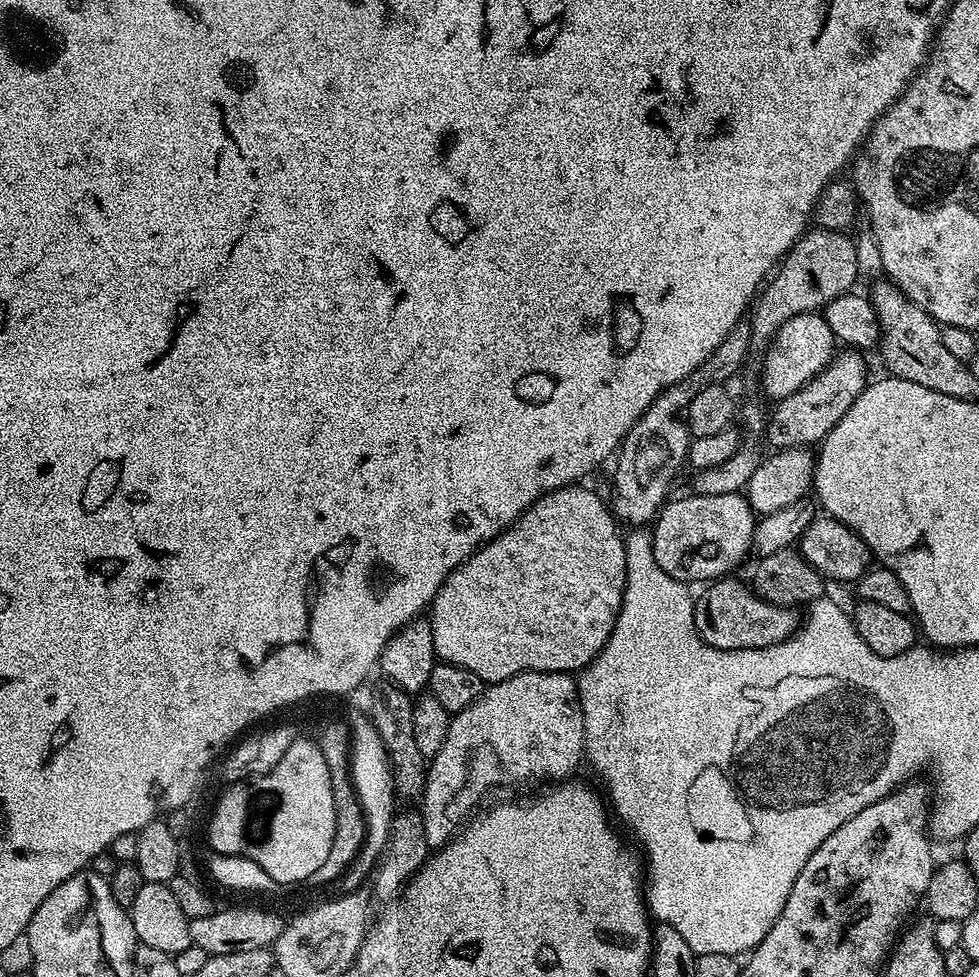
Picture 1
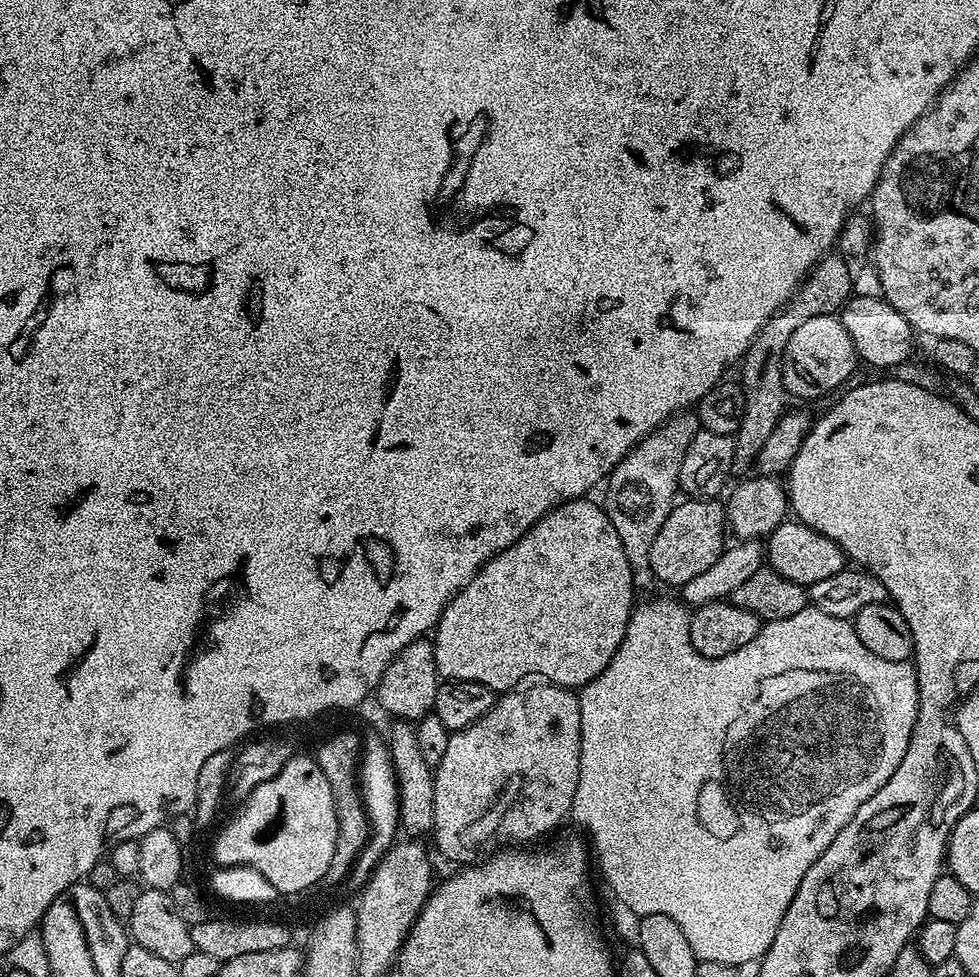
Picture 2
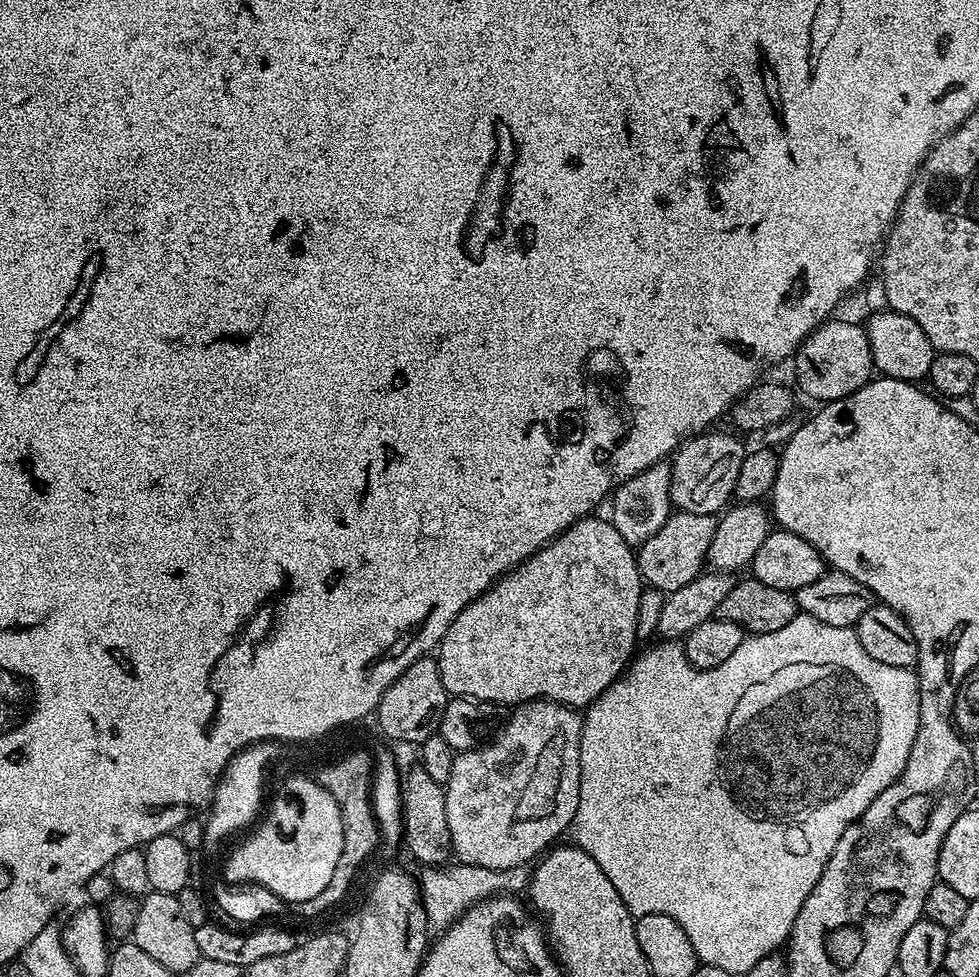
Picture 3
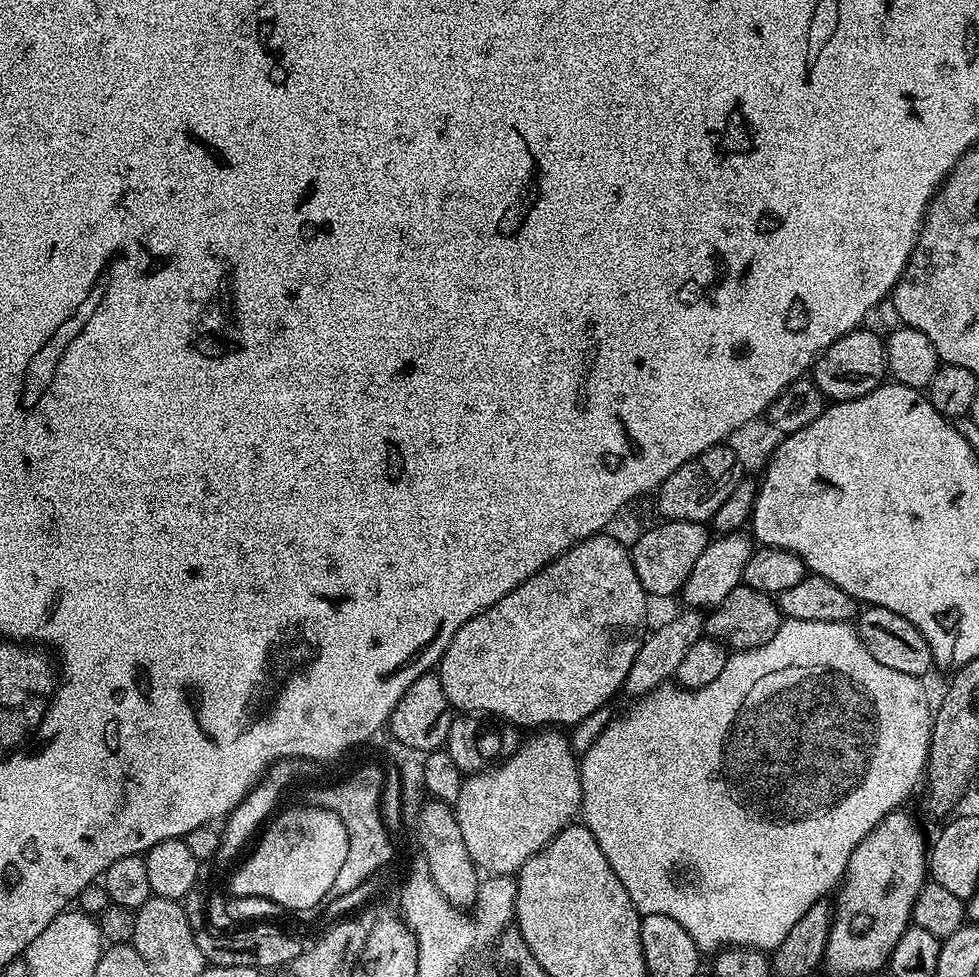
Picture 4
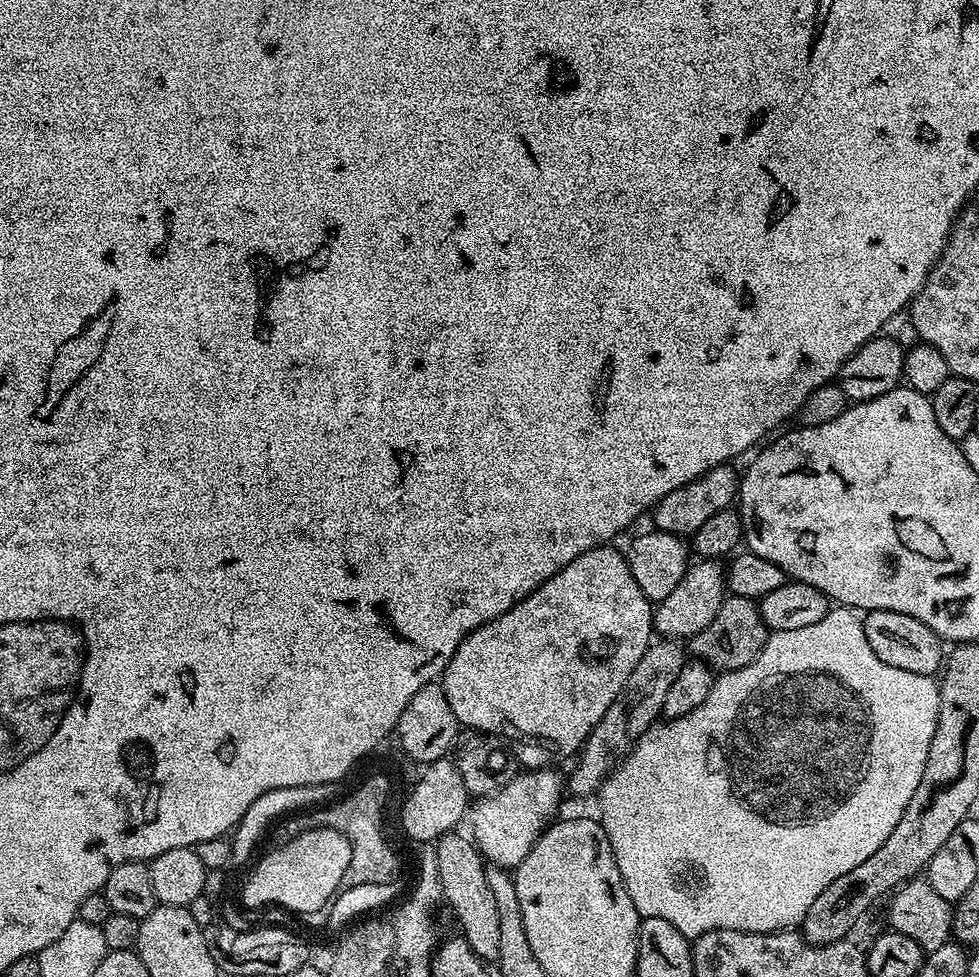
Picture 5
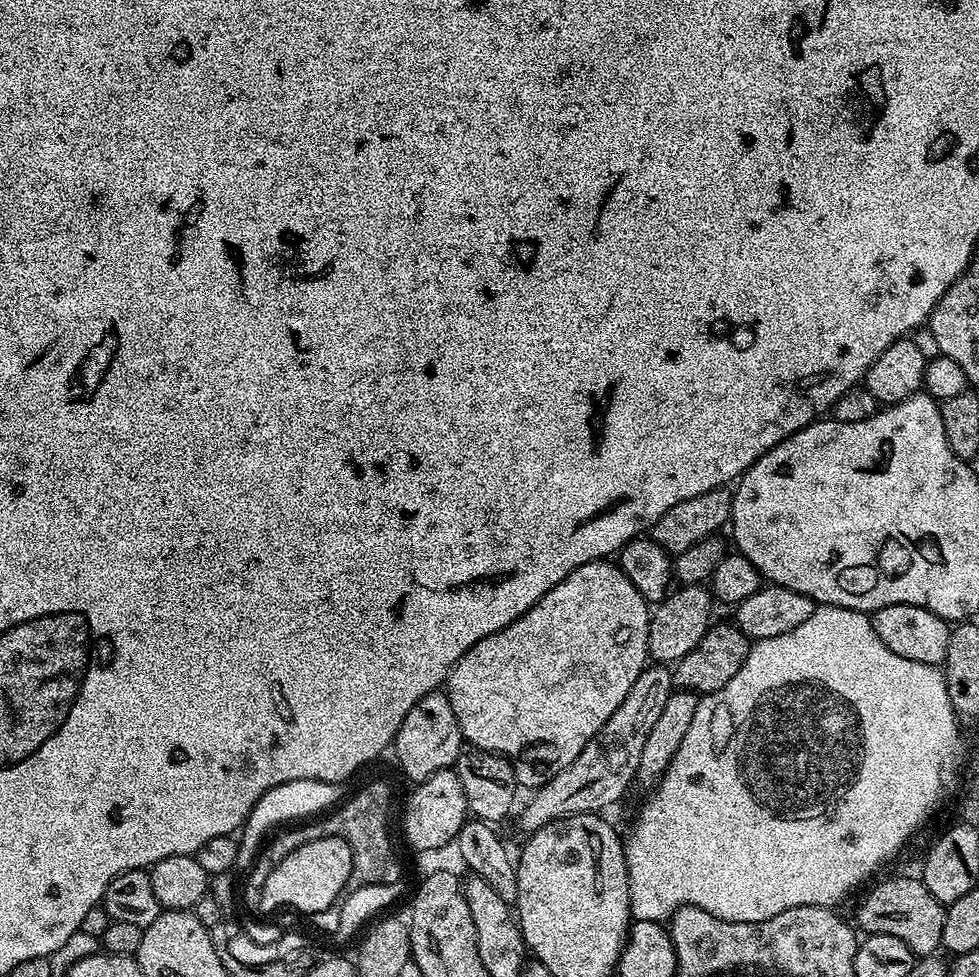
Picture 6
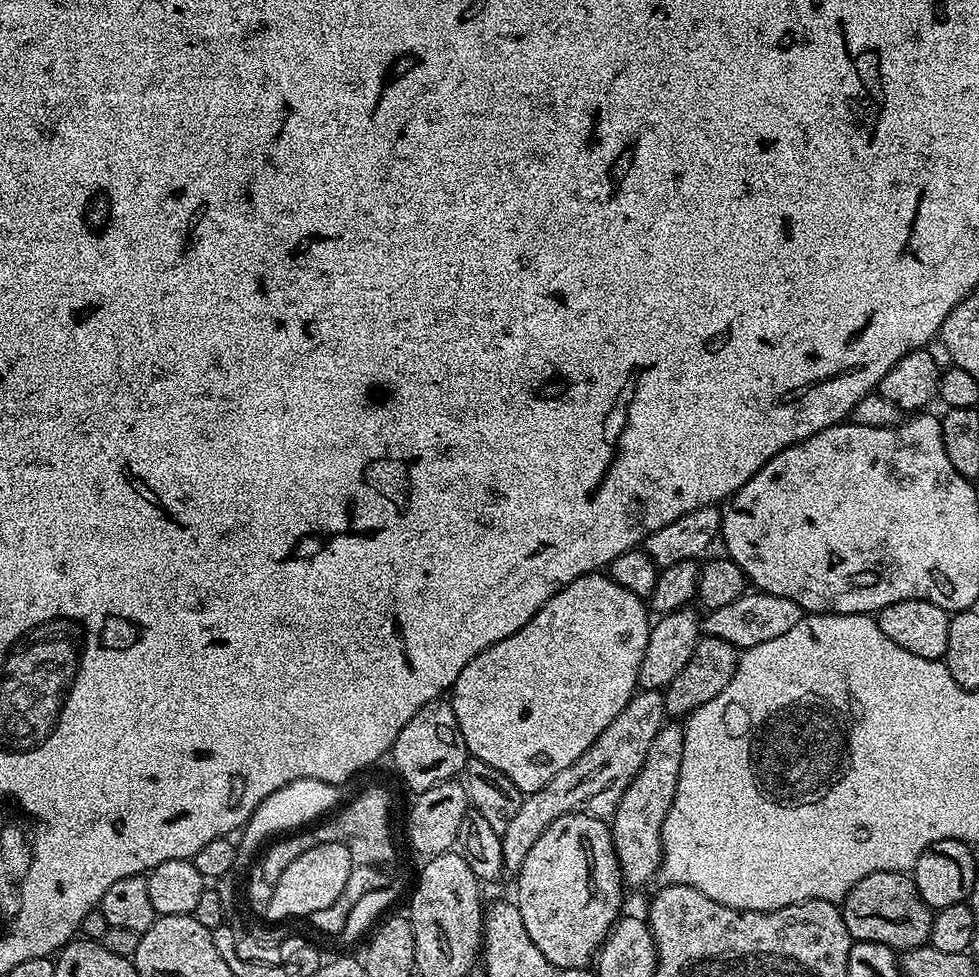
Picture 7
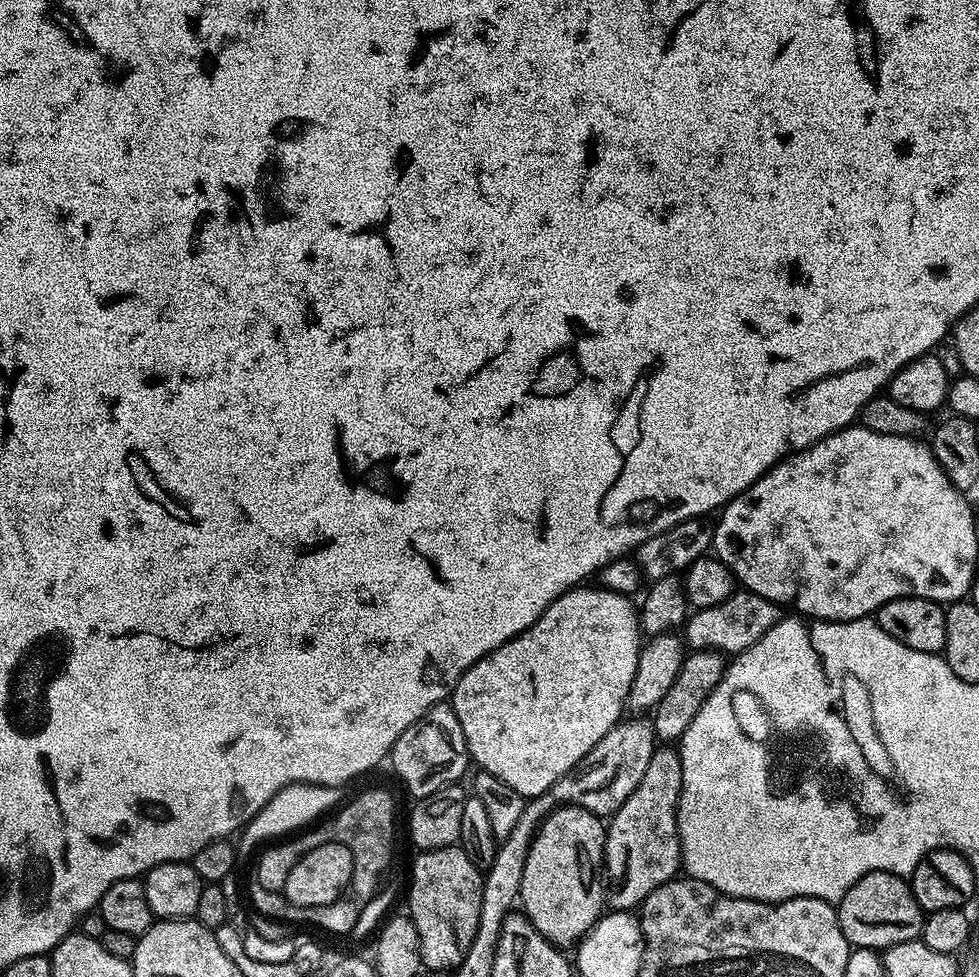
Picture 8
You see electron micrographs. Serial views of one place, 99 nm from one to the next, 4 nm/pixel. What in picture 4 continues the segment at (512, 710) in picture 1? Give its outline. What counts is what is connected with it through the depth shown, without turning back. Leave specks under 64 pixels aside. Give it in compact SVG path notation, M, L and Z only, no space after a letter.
M556 730L535 733L506 762L469 775L454 805L466 850L477 869L491 875L513 875L578 815L581 806L579 761L569 742Z

